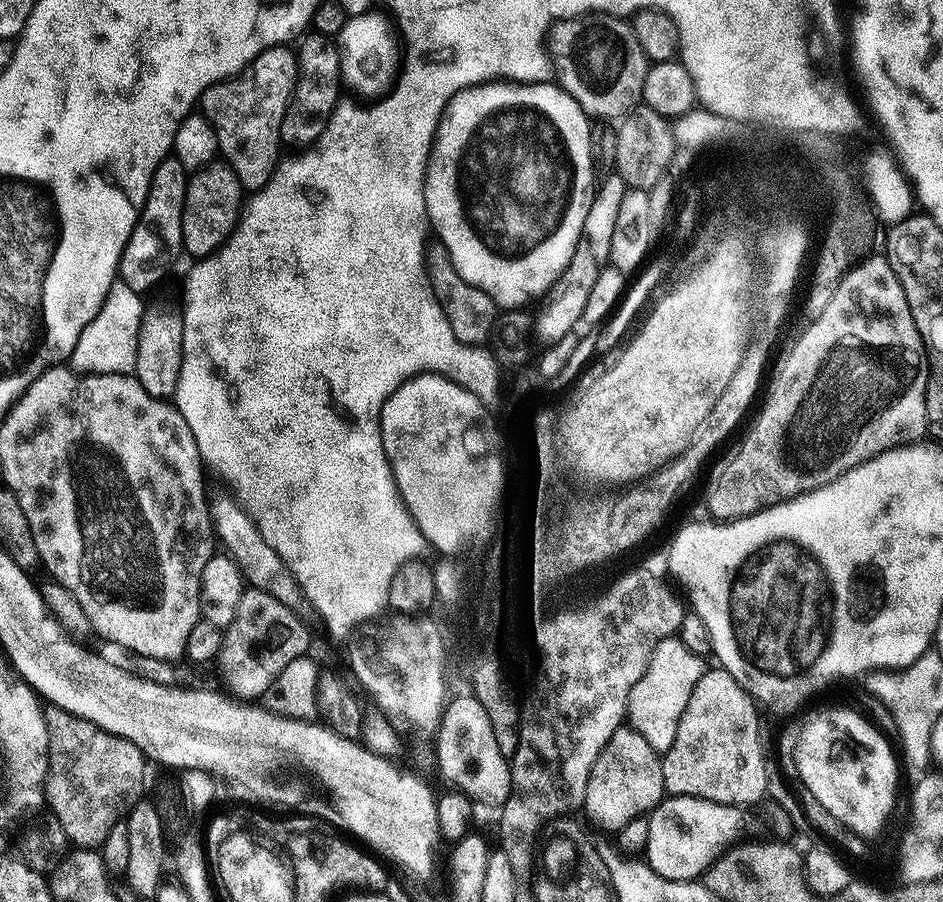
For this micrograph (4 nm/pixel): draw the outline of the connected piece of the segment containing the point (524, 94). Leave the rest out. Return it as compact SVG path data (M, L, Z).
M556 82L491 84L467 88L450 98L438 122L432 152L428 155L428 173L424 179L424 197L431 231L440 235L437 236L439 243L448 251L448 257L458 274L478 290L490 294L492 301L501 309L520 310L528 306L531 300L539 301L552 289L562 270L566 270L570 258L574 258L574 246L582 234L582 222L586 222L586 214L594 197L594 129L591 126L590 117L582 110L582 106L578 106L578 102L574 102L574 98L570 98L570 94Z

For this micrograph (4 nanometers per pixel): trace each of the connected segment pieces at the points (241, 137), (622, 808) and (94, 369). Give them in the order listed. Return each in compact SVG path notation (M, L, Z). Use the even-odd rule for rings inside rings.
M288 46L267 48L265 52L252 59L237 76L231 76L229 80L223 80L207 88L198 101L202 114L208 119L216 135L219 155L232 169L232 173L238 178L240 187L245 193L255 194L259 192L266 186L266 182L278 167L276 155L282 151L280 127L284 121L284 116L288 113L288 103L292 101L292 91L295 85L295 51Z
M631 726L614 730L610 742L598 754L594 770L590 770L590 782L586 786L583 805L589 808L604 824L621 830L631 819L645 816L665 799L662 756L646 742L646 738Z
M119 278L113 280L97 313L73 346L70 364L75 371L81 374L135 373L140 321L146 315L146 307L140 300L143 300L141 293L130 290L130 286L123 284Z

